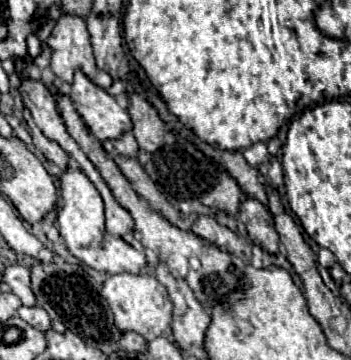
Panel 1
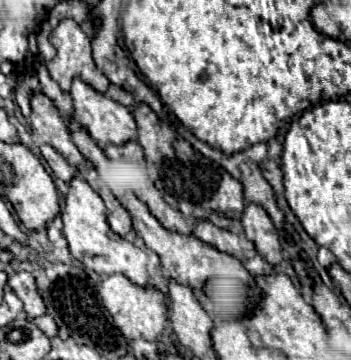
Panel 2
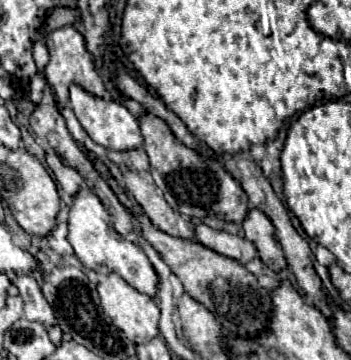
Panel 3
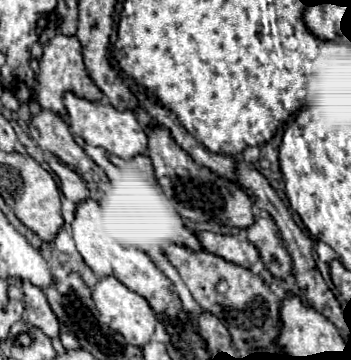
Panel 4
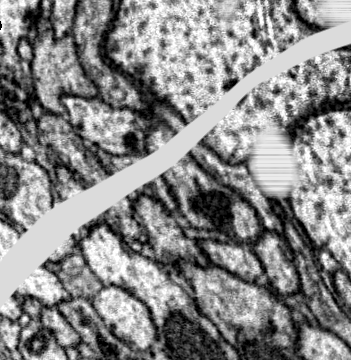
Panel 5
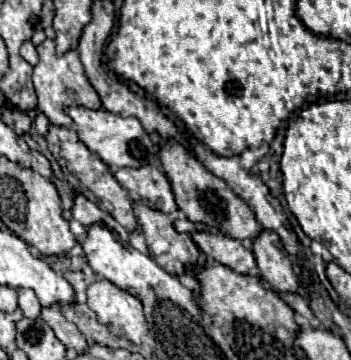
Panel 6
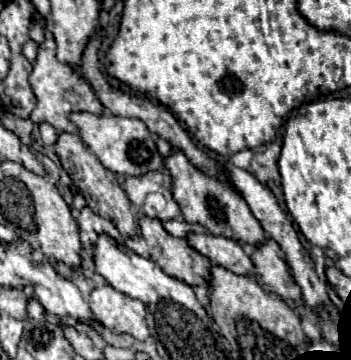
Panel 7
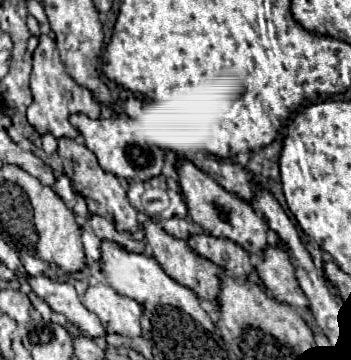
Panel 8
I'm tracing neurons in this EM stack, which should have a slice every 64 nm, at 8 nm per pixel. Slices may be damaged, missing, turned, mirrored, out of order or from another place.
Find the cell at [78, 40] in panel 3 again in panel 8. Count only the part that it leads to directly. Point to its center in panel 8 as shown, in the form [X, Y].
[56, 96]

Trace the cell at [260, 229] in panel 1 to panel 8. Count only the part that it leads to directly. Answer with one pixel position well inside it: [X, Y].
[278, 273]

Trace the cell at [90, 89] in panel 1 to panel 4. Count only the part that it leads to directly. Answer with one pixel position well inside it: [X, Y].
[99, 124]

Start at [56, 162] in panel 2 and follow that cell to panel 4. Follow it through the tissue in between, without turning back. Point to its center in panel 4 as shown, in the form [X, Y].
[74, 189]

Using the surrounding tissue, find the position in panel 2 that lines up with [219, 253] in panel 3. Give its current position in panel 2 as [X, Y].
[219, 253]

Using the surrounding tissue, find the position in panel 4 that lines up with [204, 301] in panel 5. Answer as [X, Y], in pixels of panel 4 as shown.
[198, 291]

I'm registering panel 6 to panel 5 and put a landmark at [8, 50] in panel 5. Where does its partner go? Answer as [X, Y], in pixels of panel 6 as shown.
[13, 56]

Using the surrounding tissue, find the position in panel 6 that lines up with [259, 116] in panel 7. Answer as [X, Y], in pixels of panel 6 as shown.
[260, 118]

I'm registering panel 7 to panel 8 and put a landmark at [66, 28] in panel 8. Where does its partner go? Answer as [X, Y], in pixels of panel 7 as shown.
[66, 30]

